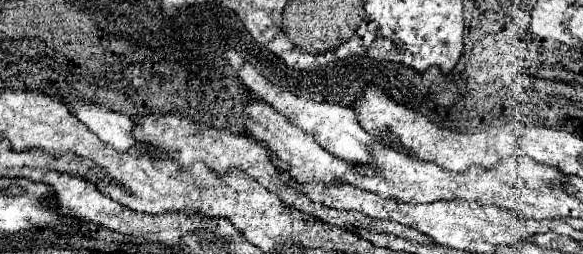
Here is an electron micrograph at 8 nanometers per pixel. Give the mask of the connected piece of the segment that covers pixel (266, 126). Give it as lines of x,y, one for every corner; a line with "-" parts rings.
251,101
245,111
249,113
249,119
245,121
245,127
251,131
251,135
255,135
255,139
263,141
265,147
277,157
281,169
289,169
289,173
299,181
299,183
323,183
323,185
331,185
331,183
339,183
341,175
349,173
351,169
355,169
355,165
331,155
329,151
323,151
323,147
319,147
319,143
315,143
313,137
309,137
307,133
299,131
299,127
295,127
295,123
283,119
275,109
271,109
267,103
263,101

